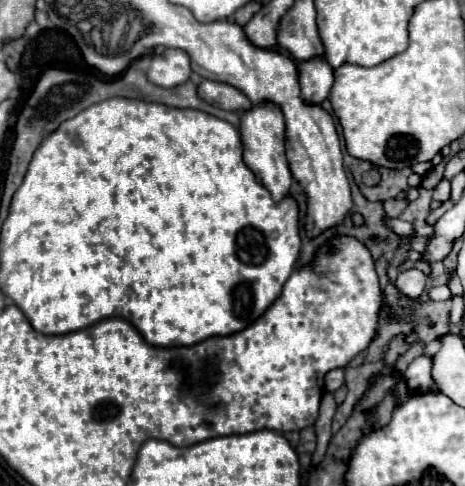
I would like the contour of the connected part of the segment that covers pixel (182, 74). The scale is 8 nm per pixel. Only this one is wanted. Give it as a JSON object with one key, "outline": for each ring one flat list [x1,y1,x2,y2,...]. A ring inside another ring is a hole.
{"outline":[[165,50,161,56,153,56,147,78,163,88,185,84,191,78,191,60,187,60,187,52]]}

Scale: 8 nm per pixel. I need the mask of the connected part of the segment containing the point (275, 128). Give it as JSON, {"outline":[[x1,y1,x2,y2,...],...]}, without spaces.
{"outline":[[275,104,253,106,249,112,241,114,241,140,243,140,243,160,253,170,257,180,271,192,275,202,281,202,291,192,293,176,287,164,287,138,283,114]]}

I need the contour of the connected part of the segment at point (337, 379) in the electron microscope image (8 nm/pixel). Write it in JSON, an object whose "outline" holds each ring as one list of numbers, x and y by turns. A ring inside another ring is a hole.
{"outline":[[333,368,331,372,327,372,327,376,325,376,325,392,335,394,343,384,345,384,345,370,343,368]]}

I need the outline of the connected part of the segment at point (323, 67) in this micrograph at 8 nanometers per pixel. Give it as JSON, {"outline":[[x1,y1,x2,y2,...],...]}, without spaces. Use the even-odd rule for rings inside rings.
{"outline":[[323,56,299,62,299,82,303,98,311,104,321,104,329,96,333,84,333,68]]}

